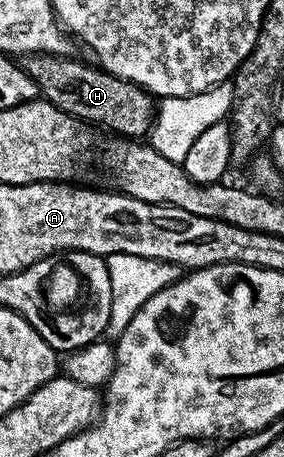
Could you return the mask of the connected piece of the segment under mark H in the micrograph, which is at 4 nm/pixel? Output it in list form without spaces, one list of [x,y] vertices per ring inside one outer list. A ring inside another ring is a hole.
[[[39,53],[25,56],[20,66],[26,70],[28,77],[32,77],[32,81],[36,81],[39,96],[72,118],[81,119],[87,125],[99,123],[100,126],[115,131],[118,137],[130,141],[149,136],[156,118],[155,96],[140,85],[116,77],[97,65],[81,63],[74,58]]]

